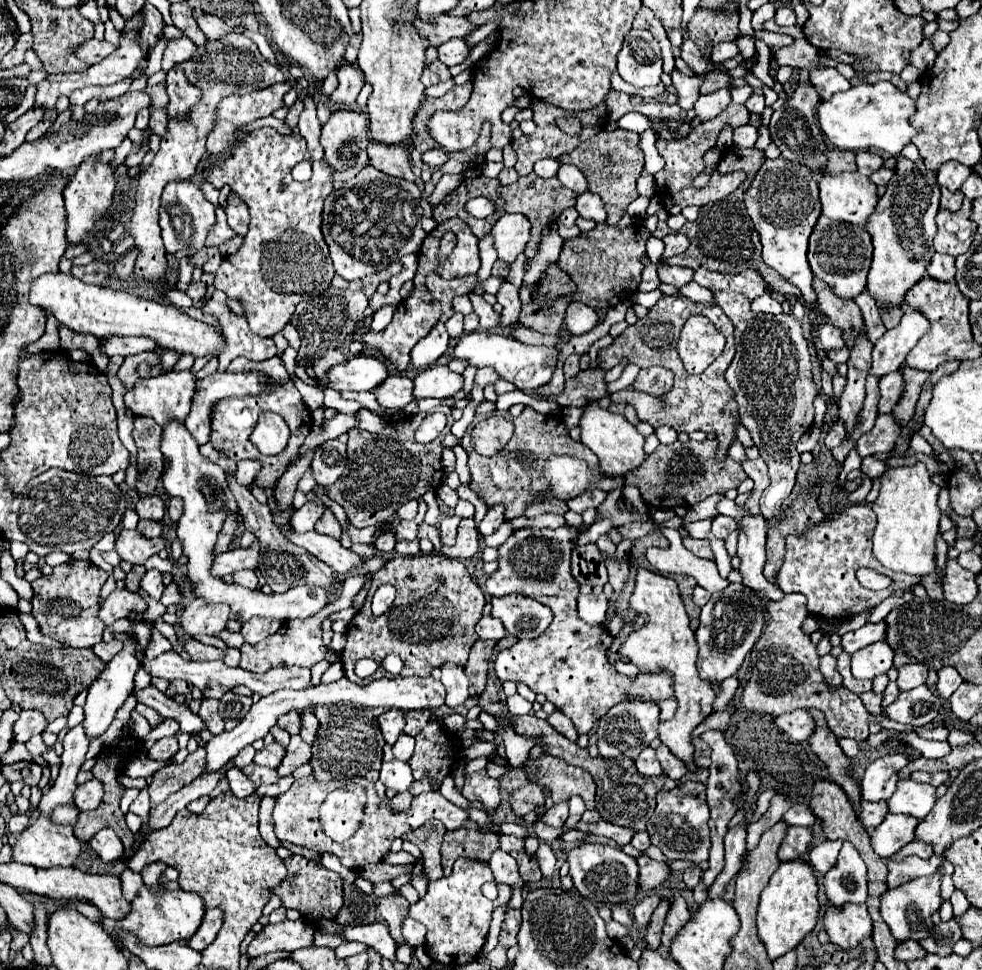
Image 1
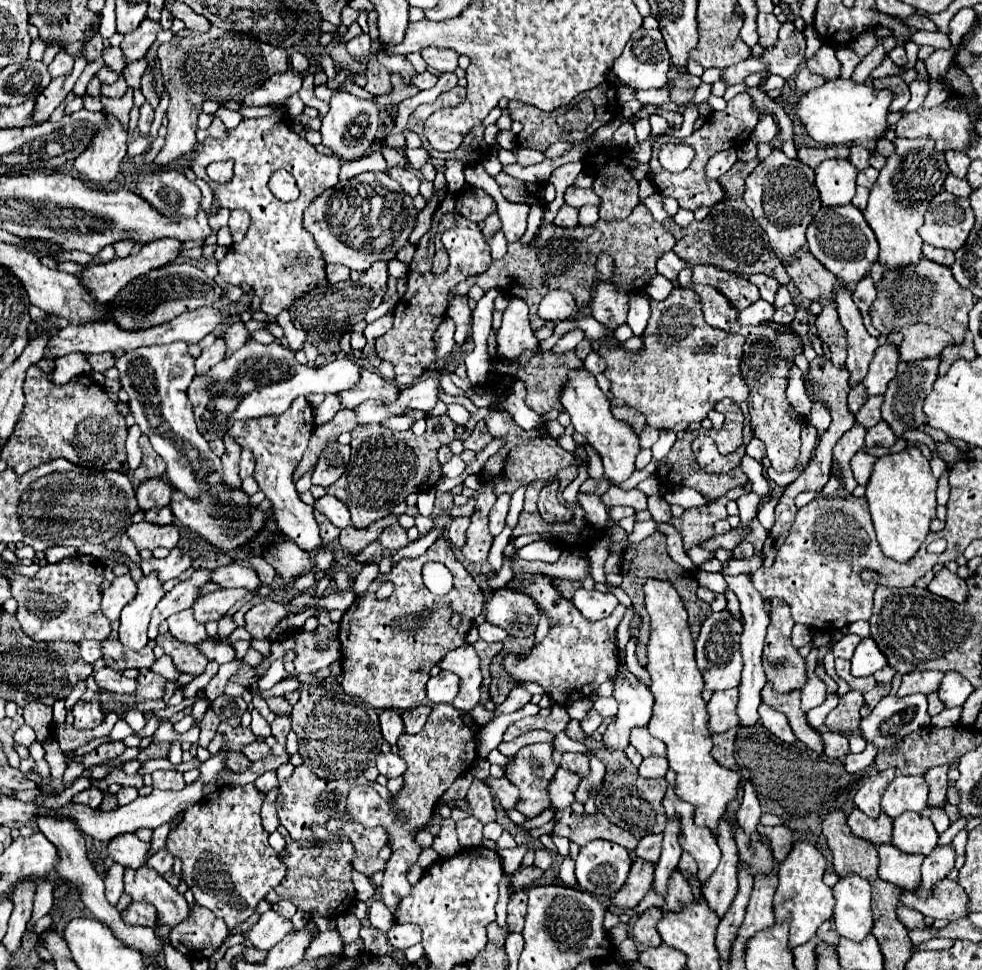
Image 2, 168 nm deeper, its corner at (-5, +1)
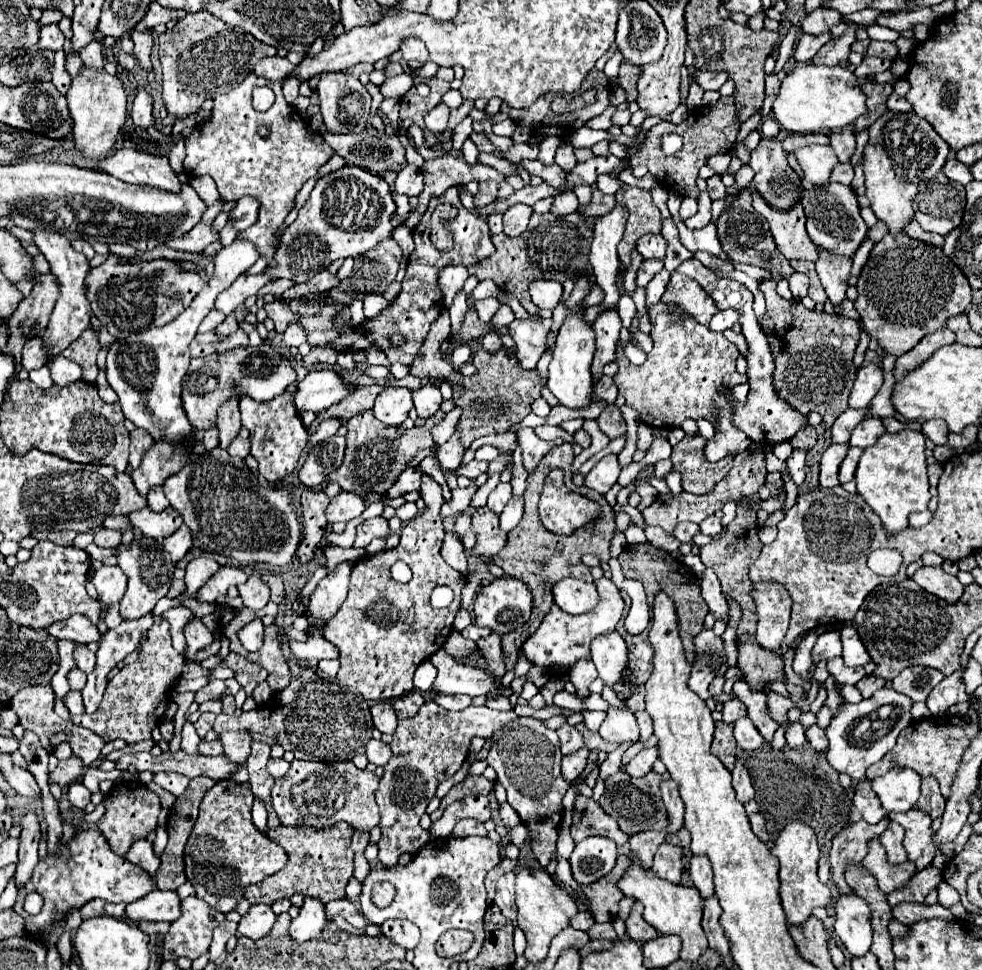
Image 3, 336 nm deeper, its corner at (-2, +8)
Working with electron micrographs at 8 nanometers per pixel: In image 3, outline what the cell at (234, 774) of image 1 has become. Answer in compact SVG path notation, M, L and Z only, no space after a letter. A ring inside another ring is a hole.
M269 759L269 765L267 765L267 771L273 775L273 779L279 779L281 775L285 775L289 769L289 763L285 759Z

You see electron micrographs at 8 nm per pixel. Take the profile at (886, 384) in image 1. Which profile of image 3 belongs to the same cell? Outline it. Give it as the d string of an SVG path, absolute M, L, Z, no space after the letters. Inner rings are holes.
M849 407L847 411L843 411L831 427L833 443L847 443L851 431L867 417L867 413L869 413L869 407L865 407L865 409L851 409Z

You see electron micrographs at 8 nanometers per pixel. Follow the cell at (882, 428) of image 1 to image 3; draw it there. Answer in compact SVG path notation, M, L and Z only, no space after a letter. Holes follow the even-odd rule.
M867 417L865 421L861 421L861 425L857 425L857 429L853 429L849 443L861 449L867 449L871 445L875 445L875 441L885 433L883 421L881 417Z

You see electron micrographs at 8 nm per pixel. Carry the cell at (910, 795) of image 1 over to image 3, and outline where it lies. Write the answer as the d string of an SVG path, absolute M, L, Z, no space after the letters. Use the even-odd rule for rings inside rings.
M895 767L889 773L873 779L873 791L881 805L891 811L909 811L919 799L921 777L907 767Z

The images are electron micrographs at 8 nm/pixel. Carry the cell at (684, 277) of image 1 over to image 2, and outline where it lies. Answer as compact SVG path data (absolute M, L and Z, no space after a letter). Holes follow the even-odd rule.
M664 252L664 254L656 260L656 270L658 270L658 274L662 274L662 276L668 278L668 280L674 280L684 266L686 266L686 262L680 260L674 252Z

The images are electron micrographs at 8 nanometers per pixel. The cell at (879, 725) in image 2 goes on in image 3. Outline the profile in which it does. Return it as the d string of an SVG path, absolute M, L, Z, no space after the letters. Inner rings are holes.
M887 687L879 689L873 697L863 699L857 705L845 703L837 711L831 725L827 727L827 737L829 737L827 761L839 773L851 775L853 781L865 779L865 769L877 763L879 759L883 759L883 755L887 755L895 747L899 733L913 721L911 705L913 701L909 697Z

